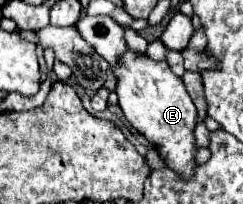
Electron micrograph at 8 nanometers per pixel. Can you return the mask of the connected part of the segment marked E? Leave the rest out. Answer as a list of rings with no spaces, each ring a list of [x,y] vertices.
[[[130,49],[122,57],[122,63],[114,75],[118,77],[116,95],[120,99],[126,121],[156,147],[168,169],[178,171],[182,179],[192,179],[198,149],[194,141],[194,127],[198,123],[198,117],[182,79],[170,71],[166,61],[152,61],[146,55],[136,55]]]

